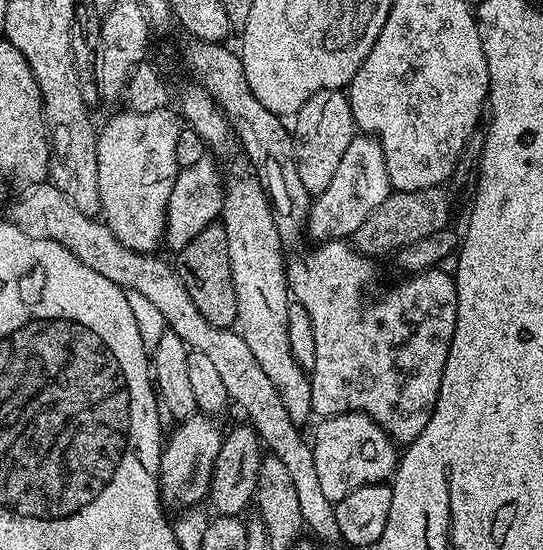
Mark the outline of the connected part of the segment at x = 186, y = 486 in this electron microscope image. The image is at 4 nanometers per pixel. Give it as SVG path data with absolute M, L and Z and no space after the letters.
M197 413L177 422L171 428L172 436L167 436L166 442L163 444L160 453L160 498L165 508L184 509L194 507L204 502L209 498L212 489L212 470L218 461L218 453L224 444L225 432L220 431L220 427L216 424L217 420L213 416Z

